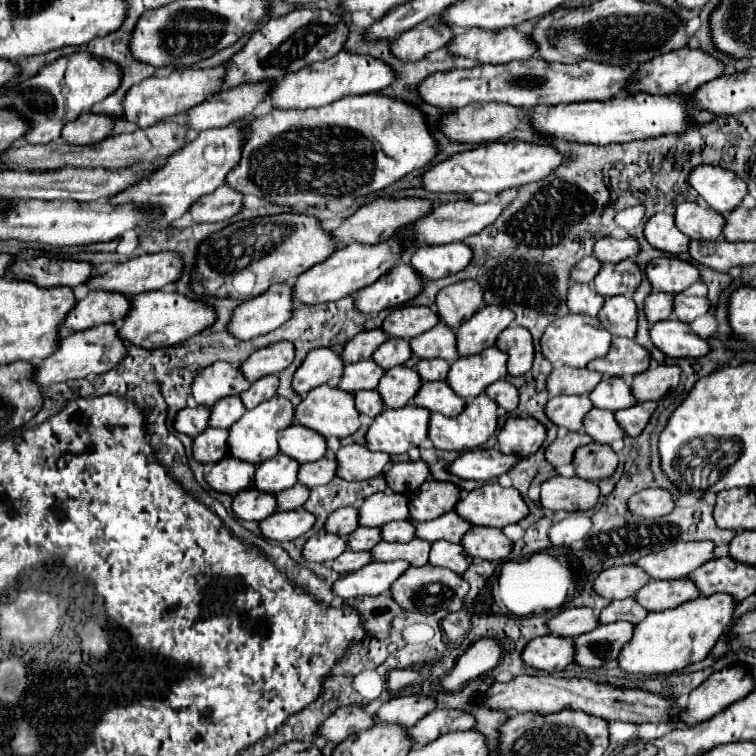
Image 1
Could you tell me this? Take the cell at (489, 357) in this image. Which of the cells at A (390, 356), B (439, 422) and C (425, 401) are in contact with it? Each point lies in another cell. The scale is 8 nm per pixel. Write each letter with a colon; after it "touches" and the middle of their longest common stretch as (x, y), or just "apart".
A: apart
B: touches (475, 396)
C: touches (454, 391)

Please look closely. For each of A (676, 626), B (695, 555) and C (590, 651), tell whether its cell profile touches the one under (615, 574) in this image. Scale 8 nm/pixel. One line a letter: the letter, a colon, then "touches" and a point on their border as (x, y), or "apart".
A: apart
B: touches (641, 570)
C: apart

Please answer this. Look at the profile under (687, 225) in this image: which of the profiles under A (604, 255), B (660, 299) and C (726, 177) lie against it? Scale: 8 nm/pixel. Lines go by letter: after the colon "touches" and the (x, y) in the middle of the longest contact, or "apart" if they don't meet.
A: apart
B: apart
C: touches (713, 209)

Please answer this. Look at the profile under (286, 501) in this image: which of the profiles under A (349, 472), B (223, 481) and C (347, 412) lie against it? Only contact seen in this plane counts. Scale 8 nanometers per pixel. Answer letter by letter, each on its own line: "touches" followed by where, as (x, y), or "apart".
A: apart
B: apart
C: apart

